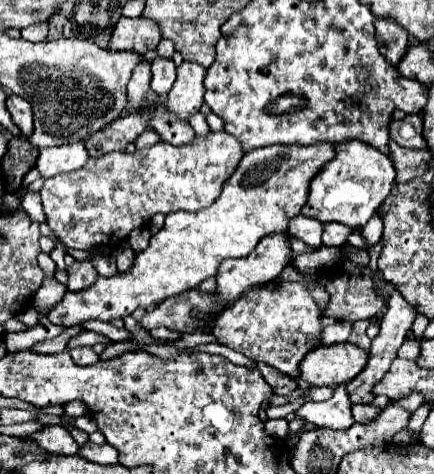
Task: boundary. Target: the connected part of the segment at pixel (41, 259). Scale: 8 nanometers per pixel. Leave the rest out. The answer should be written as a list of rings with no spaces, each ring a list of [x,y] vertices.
[[[40,254],[38,256],[38,264],[40,264],[40,268],[44,270],[44,274],[48,276],[48,278],[54,278],[54,272],[56,272],[56,264],[52,262],[52,258],[50,258],[50,254]]]

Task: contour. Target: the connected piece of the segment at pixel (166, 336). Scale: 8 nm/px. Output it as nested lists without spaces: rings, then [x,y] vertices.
[[[164,327],[150,330],[150,335],[155,339],[162,339],[165,341],[177,341],[182,337],[181,333],[168,330],[167,328]]]

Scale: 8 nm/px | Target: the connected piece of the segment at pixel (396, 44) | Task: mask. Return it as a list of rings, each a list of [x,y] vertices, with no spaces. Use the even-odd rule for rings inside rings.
[[[376,18],[374,26],[380,52],[390,60],[390,64],[396,66],[408,48],[408,32],[392,18]]]

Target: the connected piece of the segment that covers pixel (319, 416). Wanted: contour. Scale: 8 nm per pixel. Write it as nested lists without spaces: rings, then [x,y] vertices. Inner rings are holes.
[[[340,384],[330,400],[324,402],[306,402],[298,412],[300,418],[306,422],[312,422],[320,428],[332,428],[332,430],[346,430],[354,424],[352,418],[352,404],[348,402],[346,384]]]

